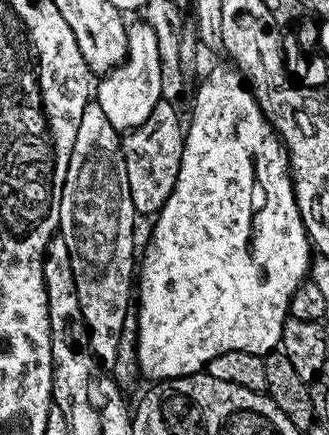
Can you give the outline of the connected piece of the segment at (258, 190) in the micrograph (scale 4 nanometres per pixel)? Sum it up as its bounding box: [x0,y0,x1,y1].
[136,67,312,381]

